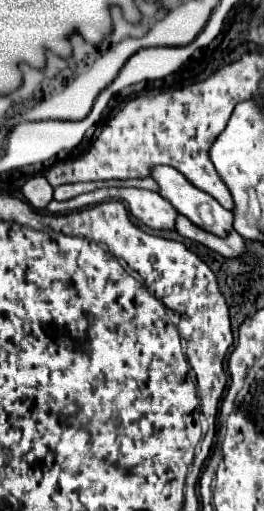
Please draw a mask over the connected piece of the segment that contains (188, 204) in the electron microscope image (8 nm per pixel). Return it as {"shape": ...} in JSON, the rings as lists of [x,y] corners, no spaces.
{"shape":[[[153,166],[151,178],[159,184],[159,194],[173,204],[173,208],[177,208],[179,214],[187,216],[193,224],[197,224],[199,228],[217,234],[217,236],[227,236],[229,230],[233,228],[233,214],[229,210],[225,210],[213,196],[205,194],[203,190],[197,190],[181,172],[173,170],[171,166]]]}

